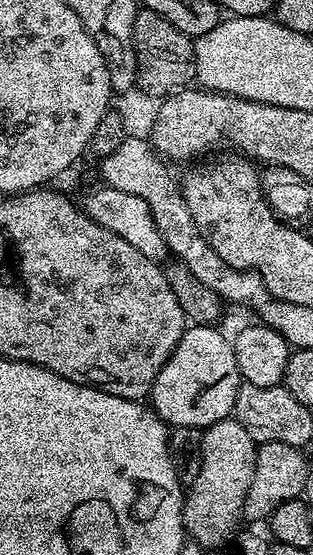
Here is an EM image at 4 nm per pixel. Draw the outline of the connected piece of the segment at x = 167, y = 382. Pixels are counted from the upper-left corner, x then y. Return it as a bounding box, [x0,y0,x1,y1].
[150,325,242,431]

